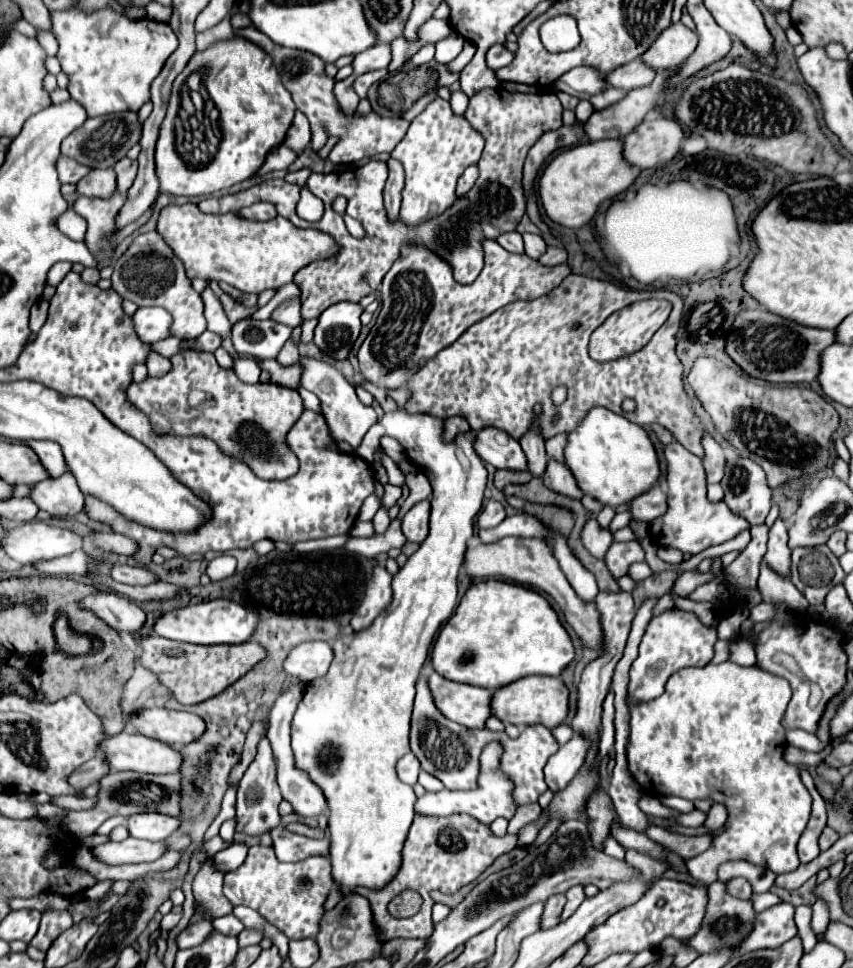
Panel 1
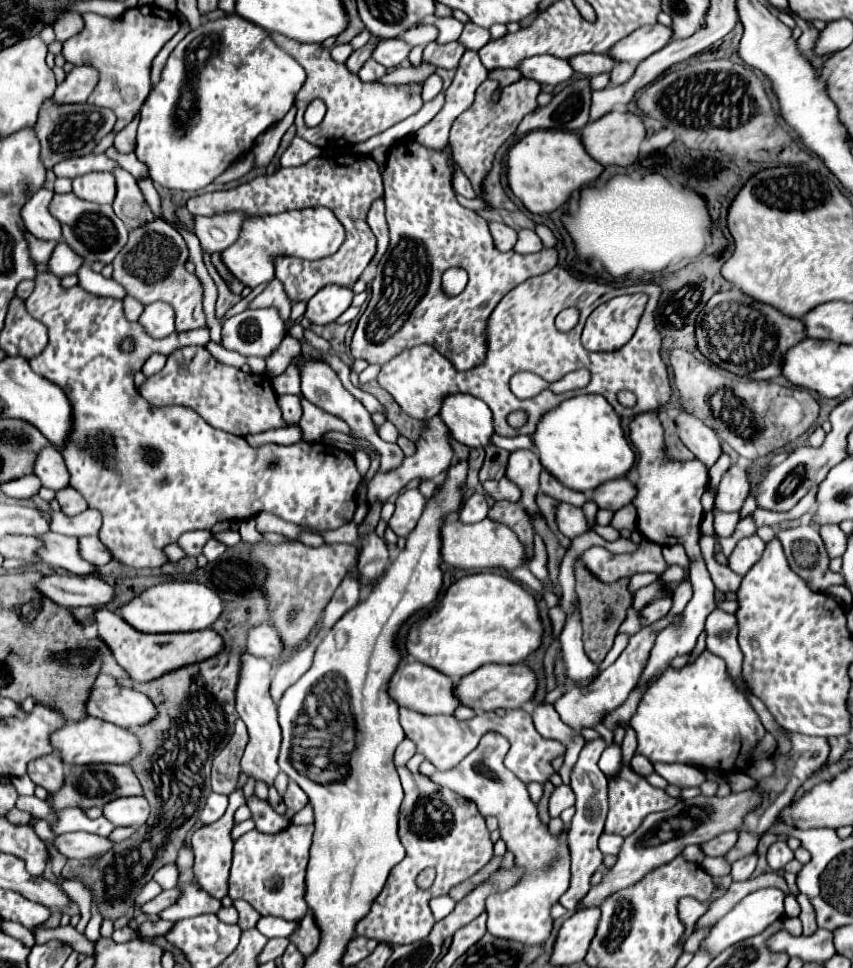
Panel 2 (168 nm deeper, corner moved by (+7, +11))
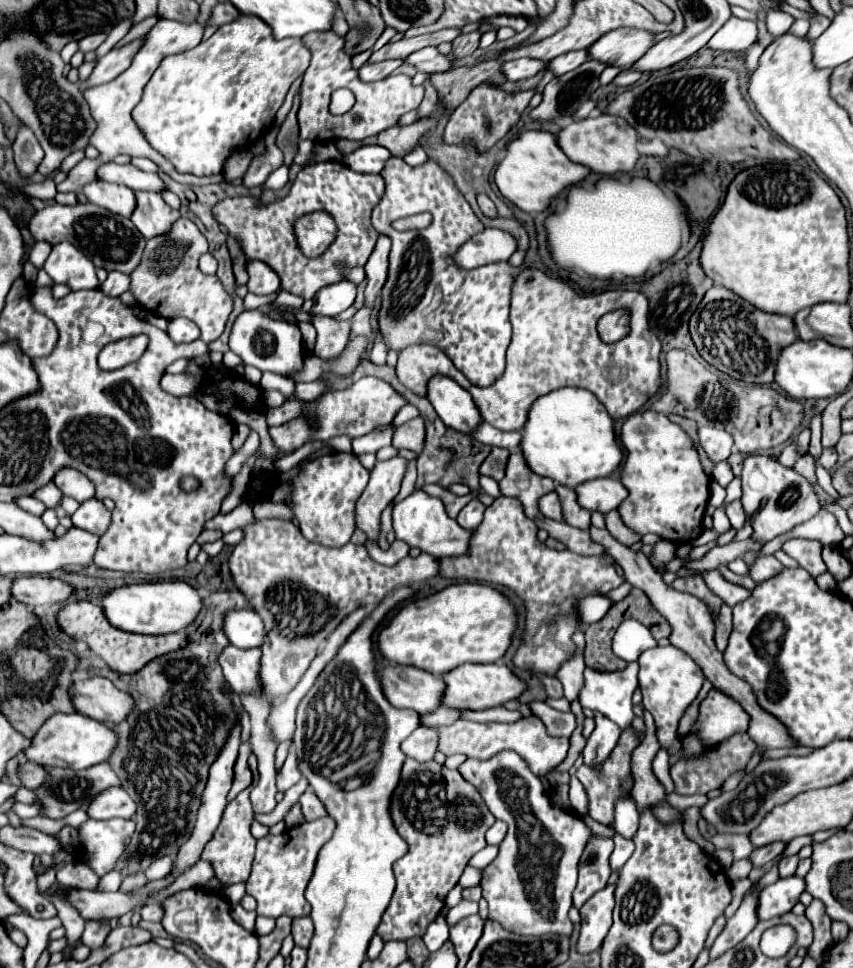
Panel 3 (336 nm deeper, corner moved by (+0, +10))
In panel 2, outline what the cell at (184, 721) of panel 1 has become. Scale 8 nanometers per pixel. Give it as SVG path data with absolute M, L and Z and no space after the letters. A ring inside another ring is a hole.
M94 688L86 704L90 716L118 724L122 728L142 726L156 718L156 706L142 692L132 688Z

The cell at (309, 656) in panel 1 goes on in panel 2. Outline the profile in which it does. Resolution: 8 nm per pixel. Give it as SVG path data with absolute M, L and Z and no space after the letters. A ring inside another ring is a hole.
M256 626L248 634L248 652L262 658L278 658L282 656L282 638L272 626Z

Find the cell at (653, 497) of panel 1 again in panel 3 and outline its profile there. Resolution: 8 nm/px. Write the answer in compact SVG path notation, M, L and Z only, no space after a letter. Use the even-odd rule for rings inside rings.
M615 477L581 483L581 487L575 487L575 493L581 507L589 511L599 511L599 513L617 509L619 503L627 497L627 489Z

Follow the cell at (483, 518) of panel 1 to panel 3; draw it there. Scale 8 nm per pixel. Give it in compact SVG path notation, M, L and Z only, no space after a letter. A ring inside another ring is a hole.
M473 499L469 505L465 505L461 509L461 513L457 515L457 523L467 531L475 531L479 527L479 523L483 521L483 513L485 513L485 505L481 501Z

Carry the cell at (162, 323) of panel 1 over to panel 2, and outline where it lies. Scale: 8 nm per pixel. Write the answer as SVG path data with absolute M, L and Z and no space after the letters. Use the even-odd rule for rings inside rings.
M154 302L144 306L138 322L152 338L164 338L174 332L174 310L164 302Z

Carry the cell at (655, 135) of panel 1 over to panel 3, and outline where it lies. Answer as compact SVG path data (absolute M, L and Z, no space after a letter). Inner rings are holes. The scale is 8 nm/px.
M597 115L597 117L587 117L581 121L573 121L565 129L561 129L555 135L561 151L571 159L577 161L585 167L589 167L593 173L599 175L613 175L613 173L627 173L635 167L639 153L637 153L637 133L633 127L623 123L623 119L613 117L613 115Z

